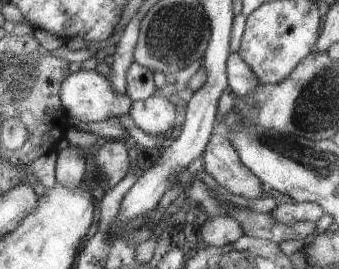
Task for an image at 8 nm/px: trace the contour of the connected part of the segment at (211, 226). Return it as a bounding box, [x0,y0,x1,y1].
[194,216,242,248]

